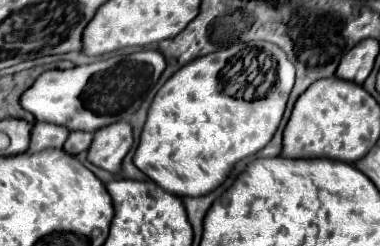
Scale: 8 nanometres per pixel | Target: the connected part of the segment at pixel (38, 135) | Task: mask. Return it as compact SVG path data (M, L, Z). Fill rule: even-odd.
M36 123L32 129L32 141L30 141L30 149L28 153L36 153L48 147L62 147L66 137L68 137L68 129L62 125L52 125L52 123Z

